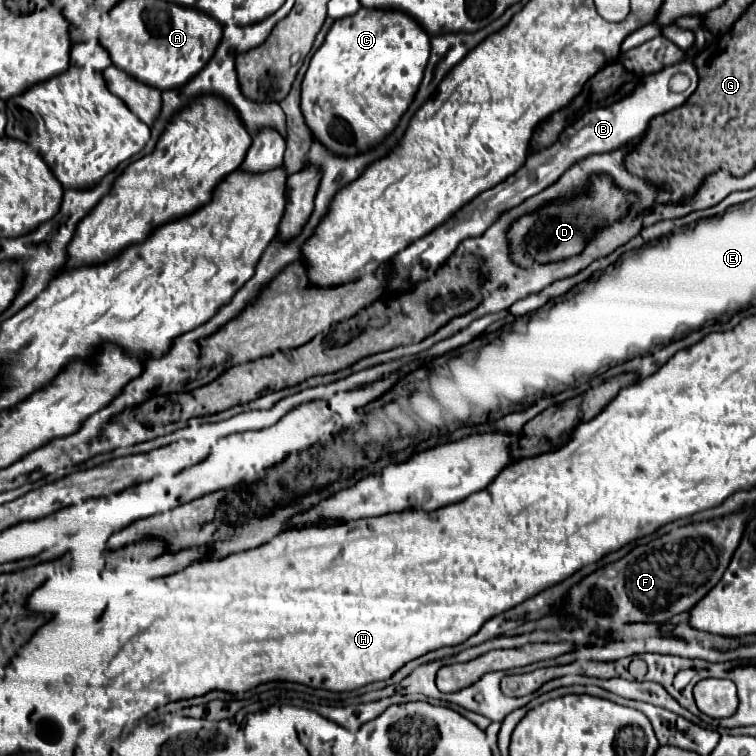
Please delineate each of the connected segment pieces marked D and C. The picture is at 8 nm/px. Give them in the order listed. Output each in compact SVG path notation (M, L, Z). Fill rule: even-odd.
M598 175L590 179L590 197L580 197L574 201L556 203L548 209L540 209L538 213L524 215L512 225L510 235L510 247L512 247L512 259L518 265L530 265L530 263L548 263L548 261L560 261L568 259L584 249L588 233L596 225L604 225L606 221L616 221L622 215L626 215L626 193L622 193L608 175Z
M360 9L356 15L338 19L326 35L324 45L314 53L302 81L300 109L312 137L336 157L354 157L380 145L406 113L430 55L428 33L408 15L398 11Z

